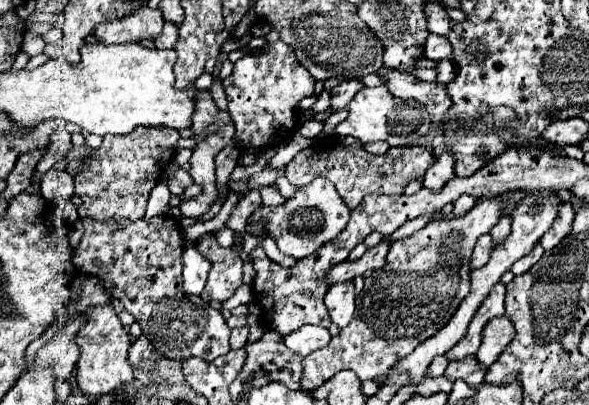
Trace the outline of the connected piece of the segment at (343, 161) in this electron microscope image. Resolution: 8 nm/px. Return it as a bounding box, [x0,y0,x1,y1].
[285,137,435,209]

